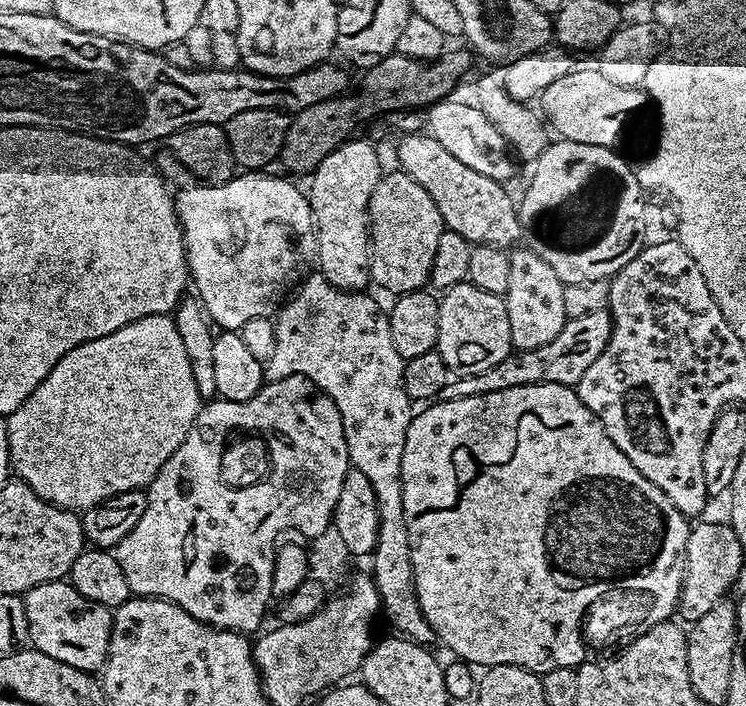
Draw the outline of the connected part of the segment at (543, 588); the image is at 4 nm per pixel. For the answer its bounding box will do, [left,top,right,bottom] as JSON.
[402,384,690,674]

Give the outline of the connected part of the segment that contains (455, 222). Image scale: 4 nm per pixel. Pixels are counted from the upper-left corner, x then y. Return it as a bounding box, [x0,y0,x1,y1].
[396,136,522,249]

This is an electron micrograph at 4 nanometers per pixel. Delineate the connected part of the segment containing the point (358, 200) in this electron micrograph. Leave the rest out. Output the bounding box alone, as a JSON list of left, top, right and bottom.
[306,138,380,290]

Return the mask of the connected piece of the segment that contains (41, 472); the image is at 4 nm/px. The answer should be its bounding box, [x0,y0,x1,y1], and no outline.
[6,315,202,510]

